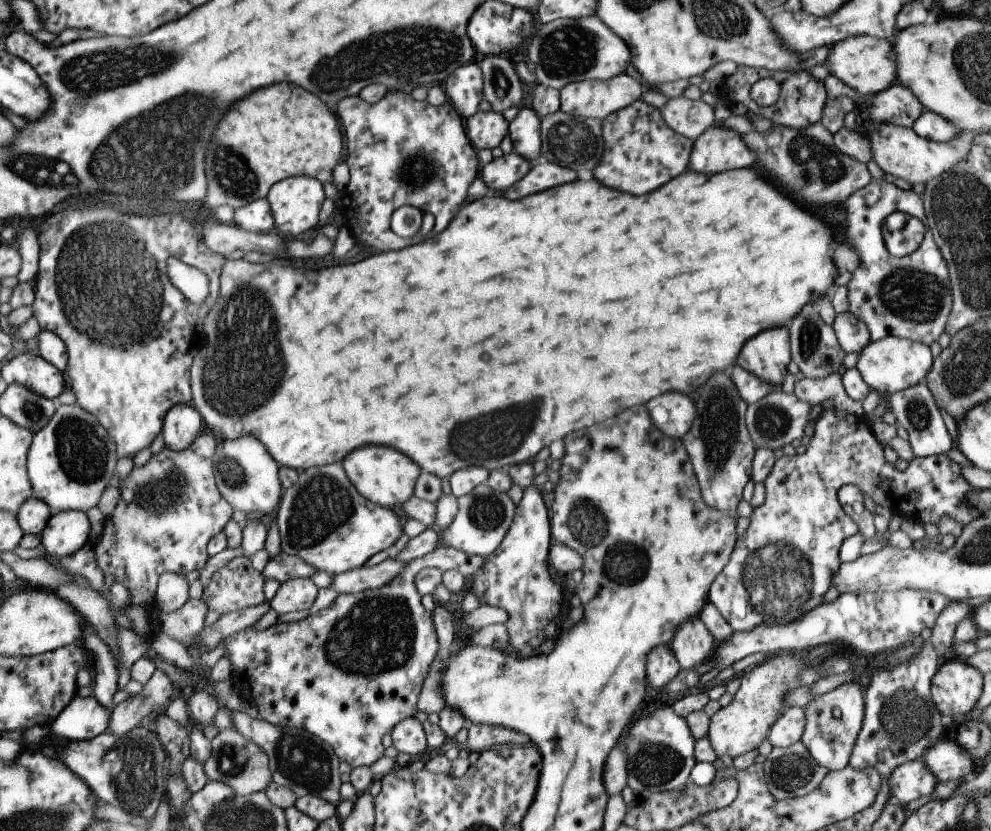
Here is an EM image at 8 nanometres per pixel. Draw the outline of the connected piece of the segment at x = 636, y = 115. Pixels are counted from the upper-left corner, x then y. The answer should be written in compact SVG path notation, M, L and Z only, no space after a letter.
M639 99L601 120L604 154L594 168L594 178L600 184L618 192L642 196L686 170L694 141L666 126L660 109Z

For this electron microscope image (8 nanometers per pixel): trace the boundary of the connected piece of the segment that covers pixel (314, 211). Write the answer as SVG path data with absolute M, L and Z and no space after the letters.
M312 176L285 178L272 185L267 194L275 226L282 234L286 234L286 238L304 234L304 232L312 230L318 224L318 214L320 214L320 208L325 198L327 197L324 193L323 184L316 178L312 178Z

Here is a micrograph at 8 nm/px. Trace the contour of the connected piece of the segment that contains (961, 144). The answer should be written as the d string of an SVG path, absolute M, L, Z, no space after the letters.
M874 124L866 131L872 146L872 160L888 175L889 179L902 178L912 184L926 184L944 172L948 172L958 162L966 160L974 133L961 131L951 142L934 142L922 138L913 128L902 128L893 124Z

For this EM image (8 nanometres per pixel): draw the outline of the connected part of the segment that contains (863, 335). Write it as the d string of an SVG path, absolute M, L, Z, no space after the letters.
M849 310L837 314L831 327L846 353L859 354L870 342L870 334L866 324L862 320L858 320Z

